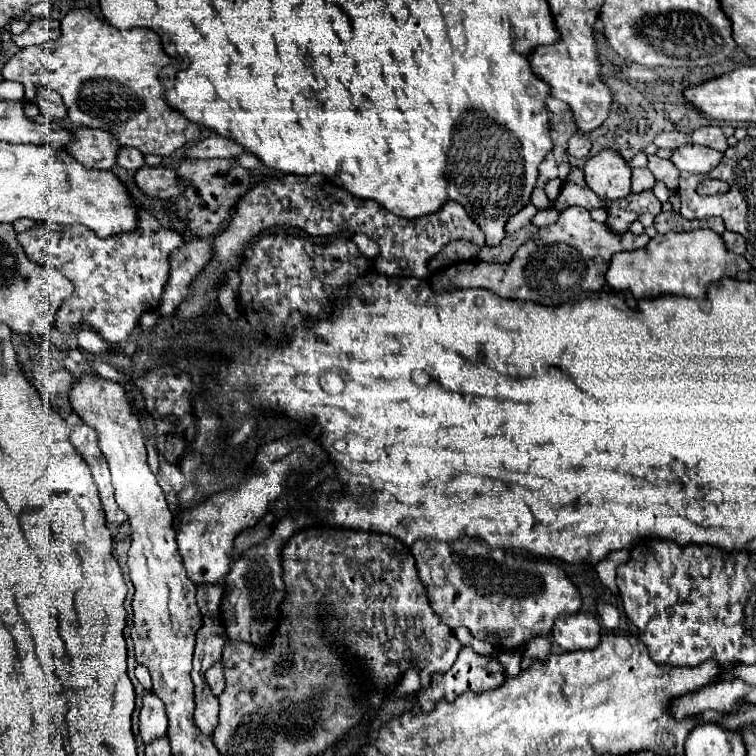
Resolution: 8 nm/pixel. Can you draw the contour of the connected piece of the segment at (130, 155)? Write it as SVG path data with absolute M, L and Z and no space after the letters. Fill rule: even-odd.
M119 148L117 166L125 170L139 170L143 166L143 154L135 148Z

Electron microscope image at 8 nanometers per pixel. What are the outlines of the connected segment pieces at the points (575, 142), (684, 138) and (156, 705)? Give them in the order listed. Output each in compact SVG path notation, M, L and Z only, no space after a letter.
M575 134L571 140L569 140L569 148L567 152L571 156L577 156L577 158L585 158L591 150L591 138L589 134Z
M663 132L653 142L657 144L657 148L673 148L675 150L675 148L687 144L689 136L685 132Z
M153 692L143 696L143 708L139 714L139 736L145 744L167 734L167 714L165 706Z

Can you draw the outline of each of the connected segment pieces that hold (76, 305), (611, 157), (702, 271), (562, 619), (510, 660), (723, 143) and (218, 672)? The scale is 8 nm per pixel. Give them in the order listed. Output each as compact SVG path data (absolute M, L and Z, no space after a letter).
M145 210L137 212L137 228L135 230L125 232L125 234L115 234L105 240L97 238L93 232L89 232L89 228L83 228L79 224L53 226L53 224L43 224L43 222L37 222L33 228L17 234L17 240L23 246L23 250L31 262L43 264L43 266L53 266L55 270L59 270L63 276L67 276L75 284L73 296L67 298L65 304L57 312L57 320L55 320L57 328L61 332L67 332L75 324L83 322L83 324L91 326L97 334L101 334L101 338L105 338L107 342L123 342L137 326L137 320L141 314L153 312L155 308L159 308L159 300L161 300L163 288L169 278L169 252L173 248L179 248L185 244L185 236L161 226Z
M601 150L587 160L585 180L599 198L619 200L631 190L631 168L619 152Z
M699 228L691 232L669 232L657 234L643 250L617 252L607 270L607 284L611 290L631 290L633 298L659 296L659 294L679 294L695 300L707 300L707 286L729 276L735 278L741 270L749 270L743 256L727 252L721 234Z
M563 614L555 620L553 638L563 650L591 650L599 646L601 626L595 614Z
M501 652L497 660L503 664L507 676L519 676L521 670L521 652Z
M703 126L703 128L695 130L691 134L691 138L693 138L693 142L697 142L701 146L711 146L719 152L727 150L727 138L719 126Z
M215 662L207 672L205 672L205 678L207 678L207 684L211 688L211 692L217 696L221 690L223 690L223 684L225 684L225 676L223 676L223 662Z

